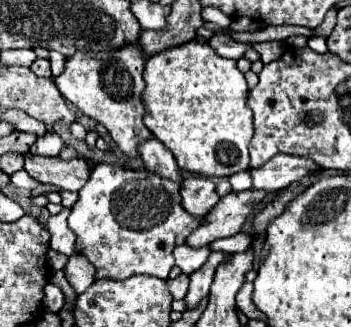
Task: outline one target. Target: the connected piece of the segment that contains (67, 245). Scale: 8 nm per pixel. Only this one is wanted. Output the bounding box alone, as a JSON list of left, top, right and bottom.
[46,208,76,256]

